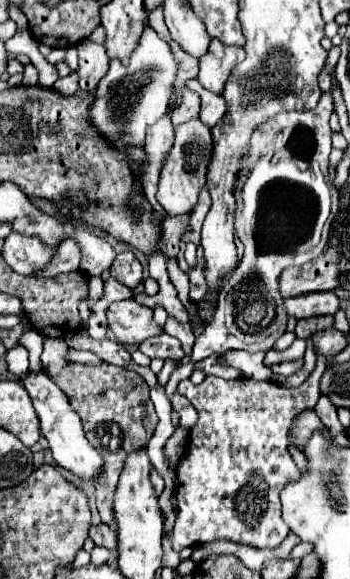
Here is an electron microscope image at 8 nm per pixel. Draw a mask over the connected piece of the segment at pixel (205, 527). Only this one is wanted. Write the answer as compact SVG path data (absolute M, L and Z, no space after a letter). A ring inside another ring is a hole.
M318 356L314 372L298 388L284 388L276 382L258 382L252 378L222 380L216 376L206 376L200 386L194 386L190 380L178 384L178 392L184 394L198 410L200 418L190 430L188 448L176 468L176 526L172 546L182 550L186 546L232 540L242 546L252 548L276 548L286 538L290 528L280 516L280 490L282 486L298 478L298 468L288 452L288 428L292 418L306 410L314 408L320 398L320 378L326 370L326 358Z

